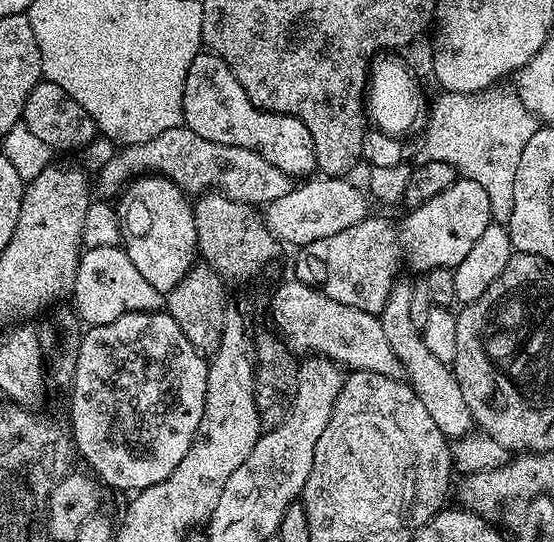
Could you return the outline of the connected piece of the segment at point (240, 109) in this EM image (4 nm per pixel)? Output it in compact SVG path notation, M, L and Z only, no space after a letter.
M202 50L191 62L187 70L187 82L183 86L183 114L185 115L184 127L195 130L199 138L207 138L207 142L219 142L223 146L239 146L251 150L267 158L271 166L279 166L283 174L294 178L305 178L310 175L309 171L317 168L317 155L311 130L307 130L307 126L303 126L299 118L278 112L264 112L262 108L255 107L251 98L243 94L243 86L239 86L239 78L231 74L227 62L223 62L223 58L219 58L214 52Z

